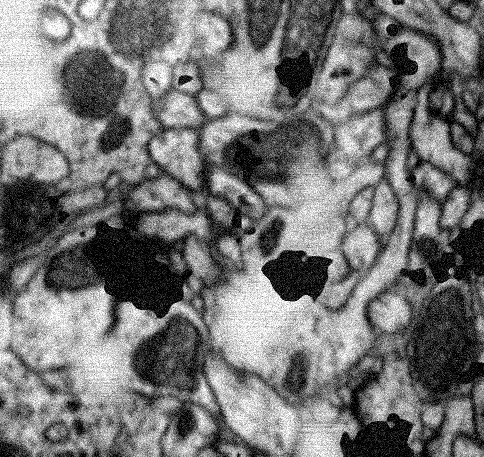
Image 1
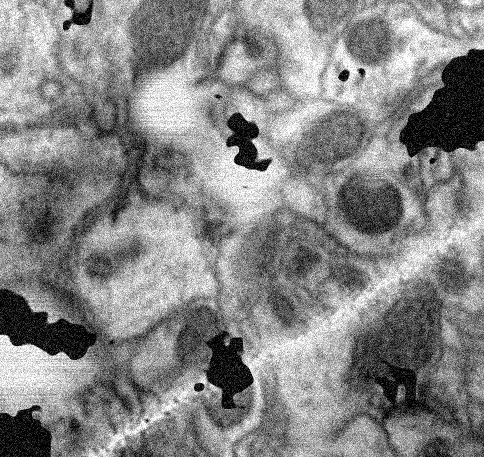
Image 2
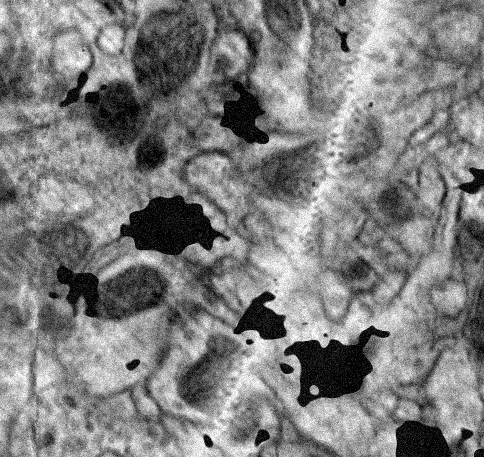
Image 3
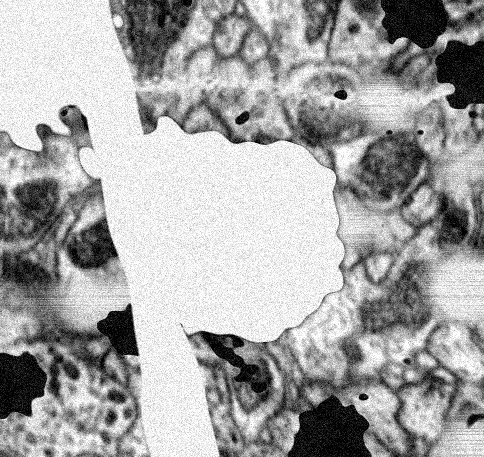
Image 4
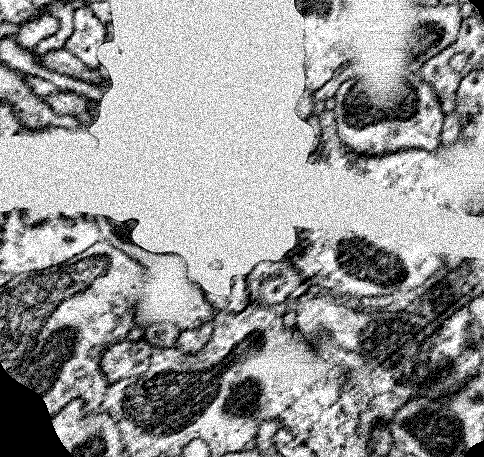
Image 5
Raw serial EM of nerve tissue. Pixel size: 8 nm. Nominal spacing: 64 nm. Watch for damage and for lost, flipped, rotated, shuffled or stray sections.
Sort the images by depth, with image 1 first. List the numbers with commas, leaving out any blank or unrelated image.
1, 3, 5, 4, 2

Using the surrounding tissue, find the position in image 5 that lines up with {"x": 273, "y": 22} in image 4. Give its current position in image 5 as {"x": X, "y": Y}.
{"x": 112, "y": 304}

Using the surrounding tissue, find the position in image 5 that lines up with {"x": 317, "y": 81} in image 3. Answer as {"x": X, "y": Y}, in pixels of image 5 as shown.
{"x": 89, "y": 280}

